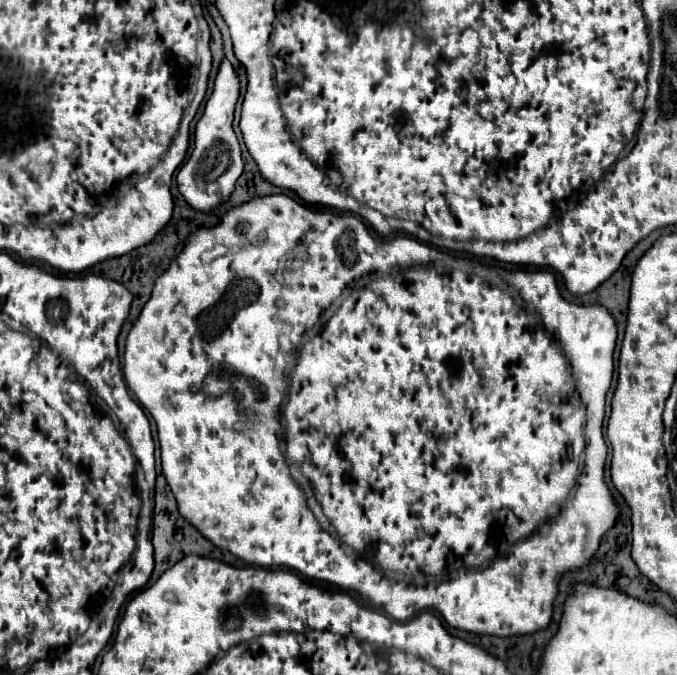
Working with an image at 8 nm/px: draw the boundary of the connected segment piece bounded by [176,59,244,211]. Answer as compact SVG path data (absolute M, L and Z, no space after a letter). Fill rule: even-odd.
M224 59L220 63L220 69L218 69L218 75L214 81L214 91L212 91L210 99L206 101L204 113L196 125L194 151L176 175L180 193L198 211L210 211L216 205L220 205L222 201L226 201L228 195L234 191L238 177L244 171L242 149L240 149L236 133L232 129L234 107L236 107L238 97L240 97L238 73L234 71L232 63L228 59Z

